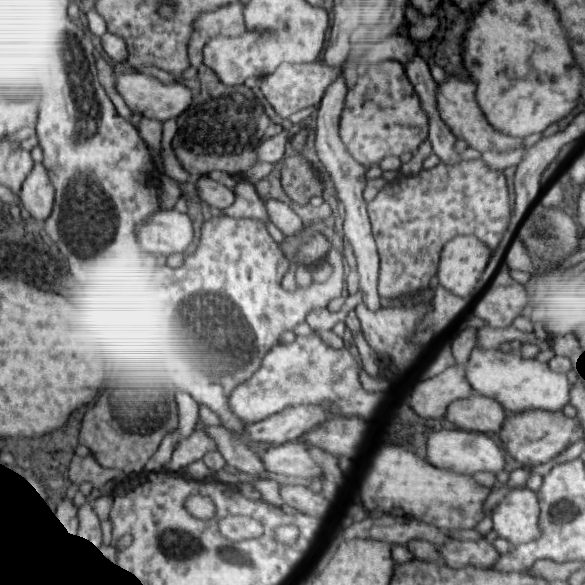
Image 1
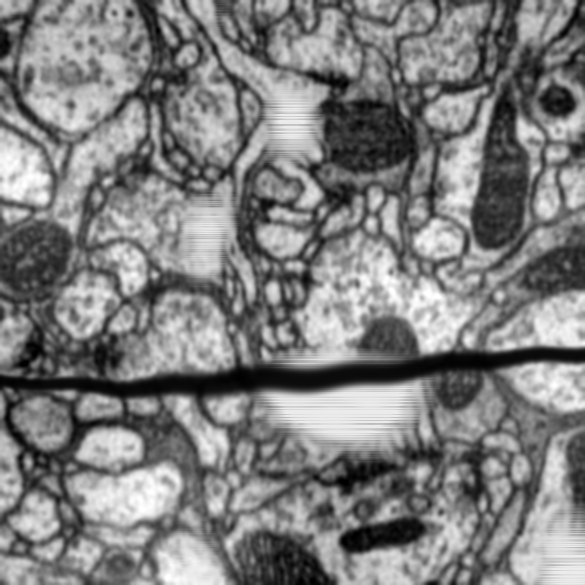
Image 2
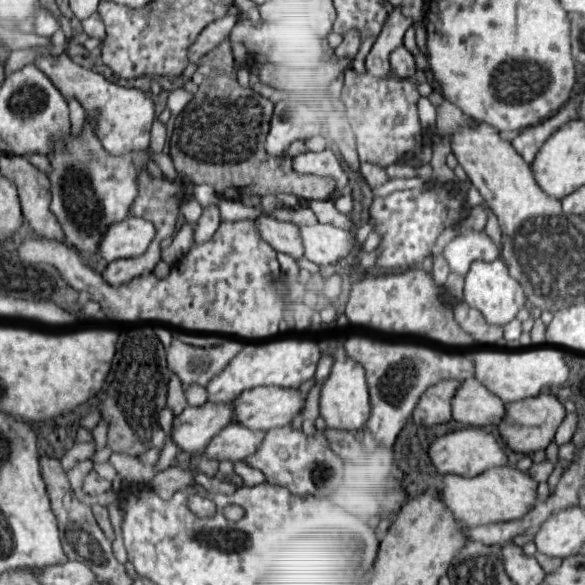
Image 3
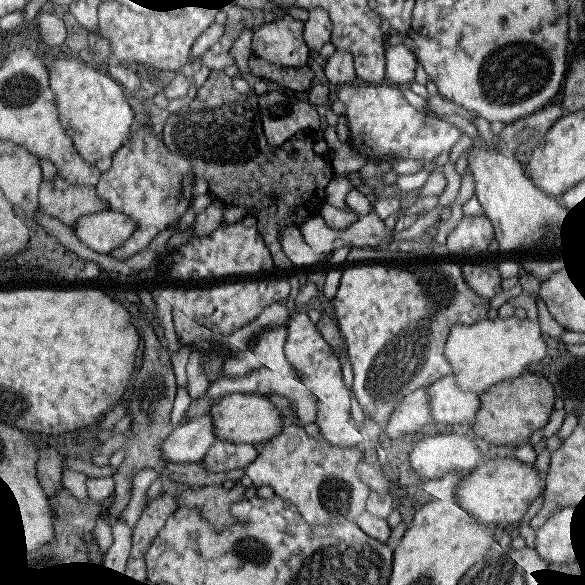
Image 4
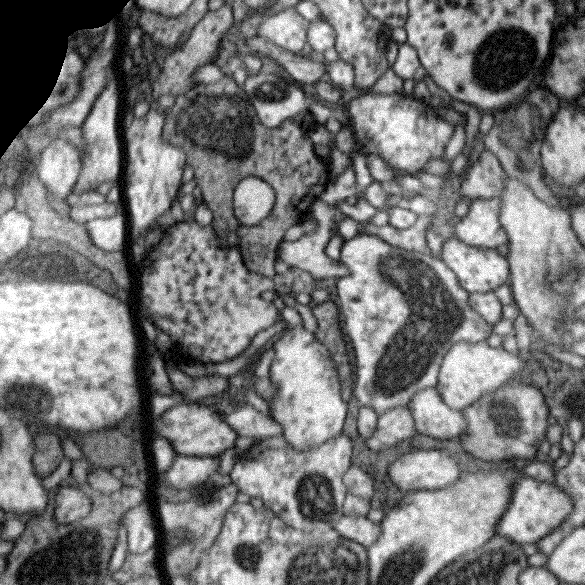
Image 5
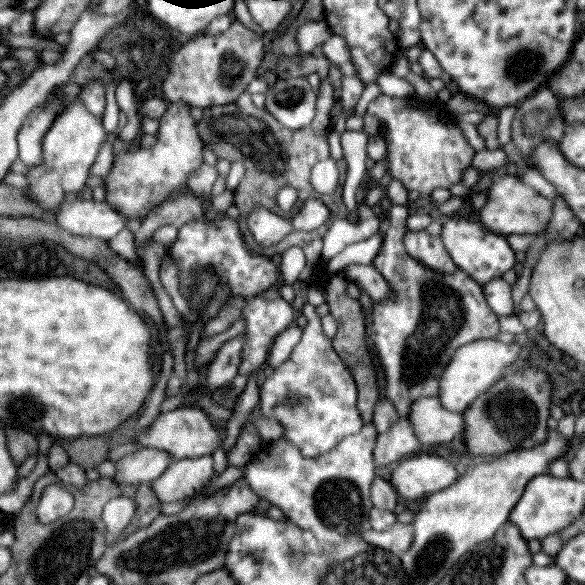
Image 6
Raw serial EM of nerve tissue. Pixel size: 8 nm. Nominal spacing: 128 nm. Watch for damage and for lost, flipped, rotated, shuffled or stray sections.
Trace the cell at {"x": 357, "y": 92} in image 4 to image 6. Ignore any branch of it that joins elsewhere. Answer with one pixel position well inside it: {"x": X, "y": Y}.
{"x": 427, "y": 151}

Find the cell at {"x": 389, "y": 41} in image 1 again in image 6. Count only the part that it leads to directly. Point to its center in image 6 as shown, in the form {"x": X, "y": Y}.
{"x": 434, "y": 68}

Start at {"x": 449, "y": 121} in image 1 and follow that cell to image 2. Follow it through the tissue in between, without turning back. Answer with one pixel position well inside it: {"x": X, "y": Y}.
{"x": 28, "y": 262}

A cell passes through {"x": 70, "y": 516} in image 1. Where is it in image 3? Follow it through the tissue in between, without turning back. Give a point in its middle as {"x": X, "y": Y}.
{"x": 82, "y": 451}

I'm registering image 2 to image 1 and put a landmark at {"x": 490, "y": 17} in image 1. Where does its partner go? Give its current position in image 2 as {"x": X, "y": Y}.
{"x": 112, "y": 14}

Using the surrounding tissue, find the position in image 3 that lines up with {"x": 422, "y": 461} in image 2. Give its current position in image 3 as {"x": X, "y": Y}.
{"x": 163, "y": 468}

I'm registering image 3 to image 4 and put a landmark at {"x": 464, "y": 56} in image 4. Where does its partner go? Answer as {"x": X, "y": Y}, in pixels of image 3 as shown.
{"x": 471, "y": 61}

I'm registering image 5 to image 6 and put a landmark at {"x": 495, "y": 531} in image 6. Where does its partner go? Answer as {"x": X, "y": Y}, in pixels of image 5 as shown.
{"x": 490, "y": 533}

